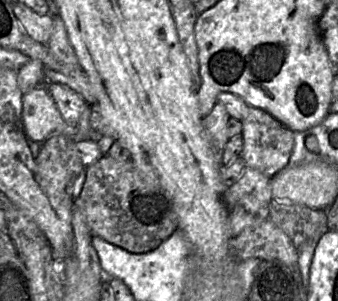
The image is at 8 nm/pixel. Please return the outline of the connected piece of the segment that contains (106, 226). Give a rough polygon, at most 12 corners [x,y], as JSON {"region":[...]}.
{"region":[[132,160],[87,167],[73,208],[130,253],[178,230],[172,201]]}

